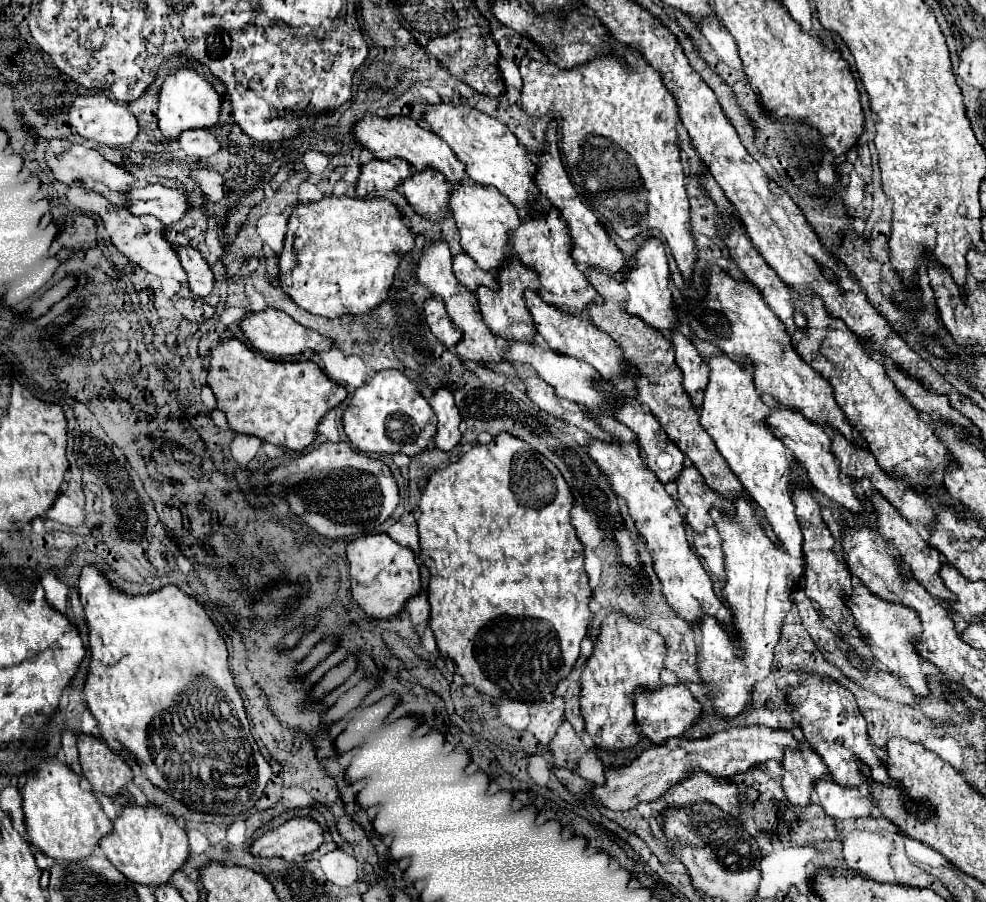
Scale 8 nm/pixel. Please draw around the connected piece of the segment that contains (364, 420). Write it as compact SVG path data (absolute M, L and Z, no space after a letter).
M385 369L377 371L365 381L351 397L343 413L343 429L349 441L363 453L395 453L417 455L427 449L429 439L435 435L435 413L431 405L421 397L417 385L401 371Z

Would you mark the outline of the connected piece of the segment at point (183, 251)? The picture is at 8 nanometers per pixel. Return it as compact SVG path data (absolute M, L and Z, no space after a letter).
M177 247L181 267L187 271L187 285L195 297L207 297L213 289L213 273L203 255L193 247Z

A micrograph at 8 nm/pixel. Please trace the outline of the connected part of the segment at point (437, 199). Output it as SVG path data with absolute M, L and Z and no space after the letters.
M435 169L417 171L401 183L409 205L429 219L443 219L449 209L449 189L451 185Z

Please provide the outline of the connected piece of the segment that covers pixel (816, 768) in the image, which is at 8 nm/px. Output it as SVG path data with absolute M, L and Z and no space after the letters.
M803 741L801 743L803 749L785 749L783 753L783 761L781 761L781 767L783 767L783 779L781 779L781 785L783 785L783 791L787 795L787 801L791 805L807 805L811 801L811 793L813 793L813 787L811 783L815 779L825 779L827 777L827 767L823 763L823 759L819 757L819 753L815 749L809 749L809 743Z

